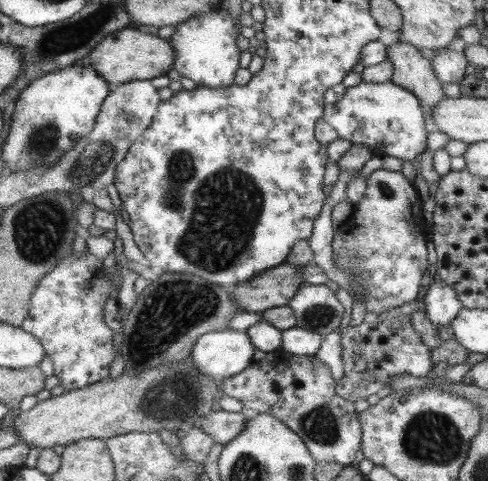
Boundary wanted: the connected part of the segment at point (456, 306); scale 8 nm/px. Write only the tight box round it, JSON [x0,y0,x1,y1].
[422,276,462,329]

